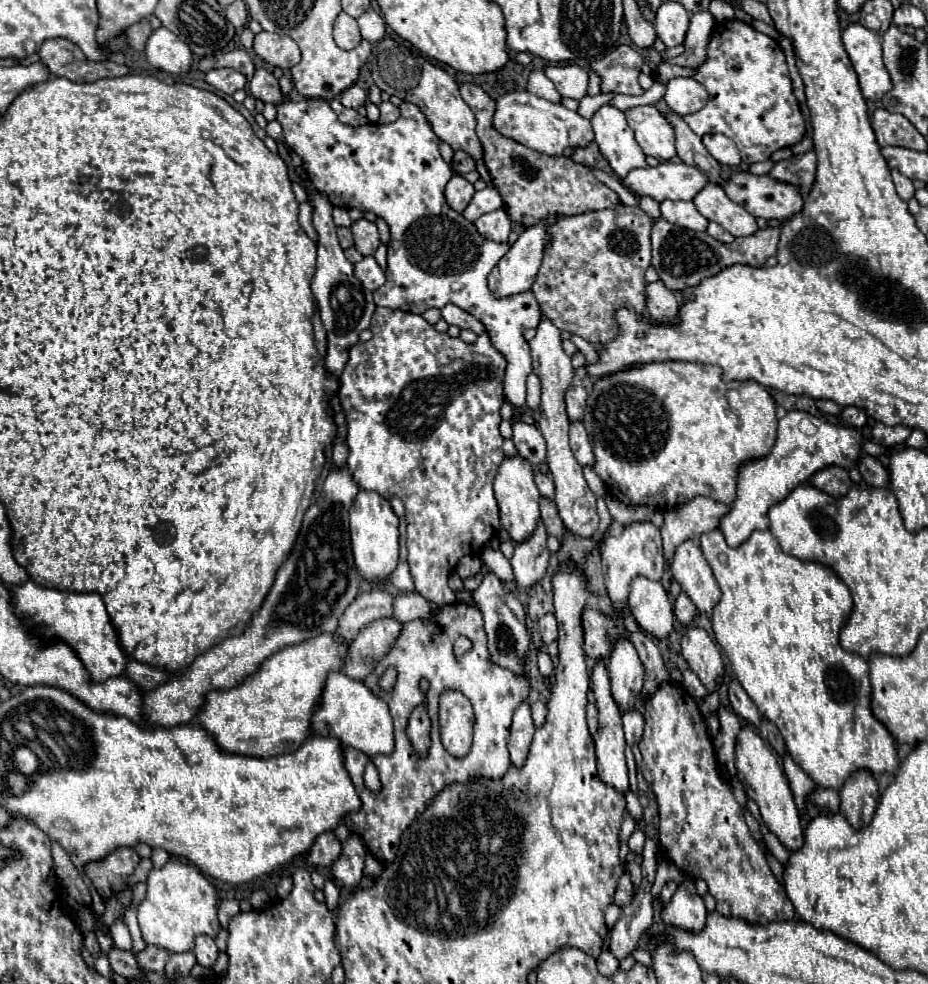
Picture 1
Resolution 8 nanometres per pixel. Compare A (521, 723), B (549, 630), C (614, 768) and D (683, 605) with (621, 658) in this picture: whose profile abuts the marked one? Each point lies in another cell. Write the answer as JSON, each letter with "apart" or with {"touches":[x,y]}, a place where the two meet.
{"A":"apart","B":"apart","C":{"touches":[611,688]},"D":"apart"}

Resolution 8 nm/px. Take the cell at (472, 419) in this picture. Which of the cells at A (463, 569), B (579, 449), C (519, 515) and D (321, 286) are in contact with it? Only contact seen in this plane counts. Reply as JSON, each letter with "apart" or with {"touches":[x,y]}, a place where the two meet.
{"A":{"touches":[463,556]},"B":"apart","C":{"touches":[495,496]},"D":{"touches":[347,360]}}

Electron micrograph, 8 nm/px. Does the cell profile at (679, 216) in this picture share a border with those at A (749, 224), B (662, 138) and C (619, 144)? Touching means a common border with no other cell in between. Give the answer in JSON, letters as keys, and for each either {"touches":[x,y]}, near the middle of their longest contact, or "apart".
{"A":{"touches":[699,211]},"B":"apart","C":"apart"}

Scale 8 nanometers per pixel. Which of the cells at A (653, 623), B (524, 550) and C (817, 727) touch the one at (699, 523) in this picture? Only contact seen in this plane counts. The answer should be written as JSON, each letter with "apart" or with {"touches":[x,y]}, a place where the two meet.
{"A":{"touches":[663,586]},"B":"apart","C":{"touches":[708,531]}}

